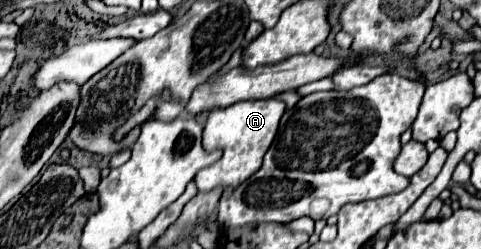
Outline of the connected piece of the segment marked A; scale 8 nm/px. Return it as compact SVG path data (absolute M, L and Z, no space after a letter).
M256 99L256 101L242 101L224 109L214 109L204 125L204 133L202 133L202 145L208 153L220 149L222 157L202 169L196 175L196 187L198 191L212 191L216 187L240 187L252 173L256 173L262 165L262 157L268 151L268 147L272 145L276 131L278 131L278 123L280 117L284 113L284 103L278 99Z

